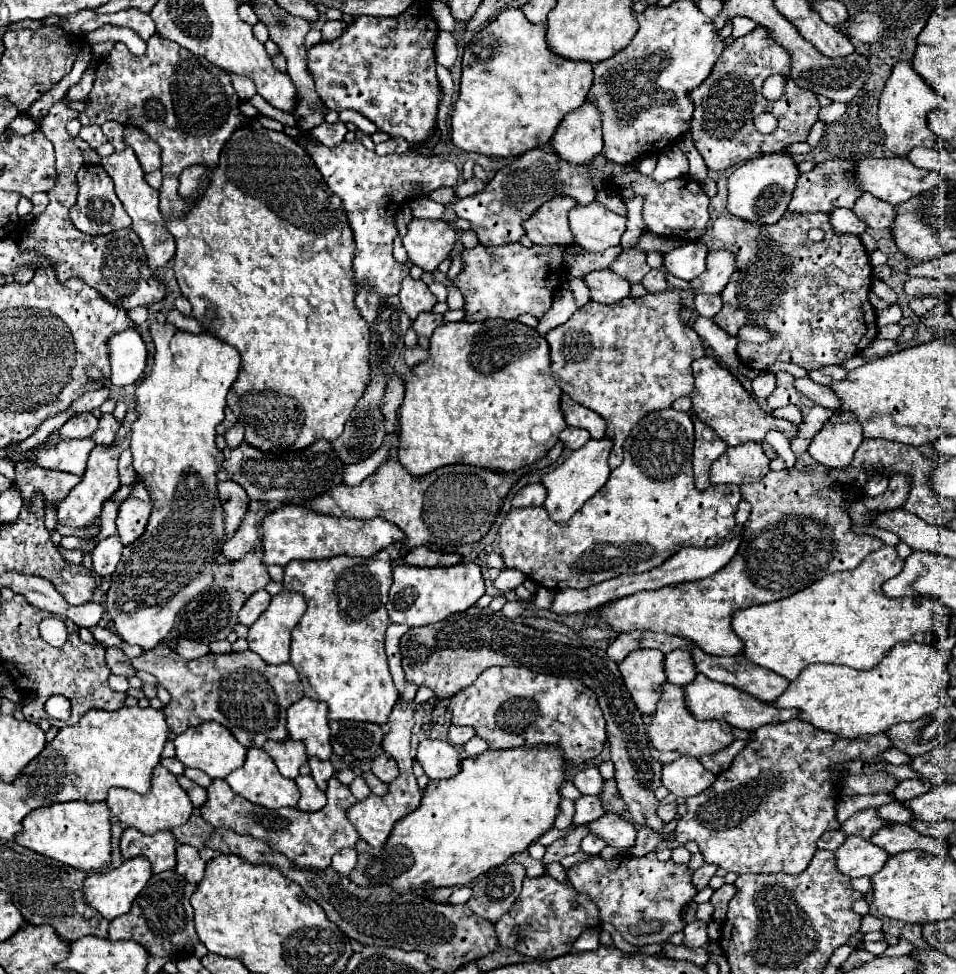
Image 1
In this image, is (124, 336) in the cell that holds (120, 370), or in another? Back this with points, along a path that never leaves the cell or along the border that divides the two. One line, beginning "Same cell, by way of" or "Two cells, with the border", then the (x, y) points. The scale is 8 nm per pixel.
Same cell, by way of (120, 354)

